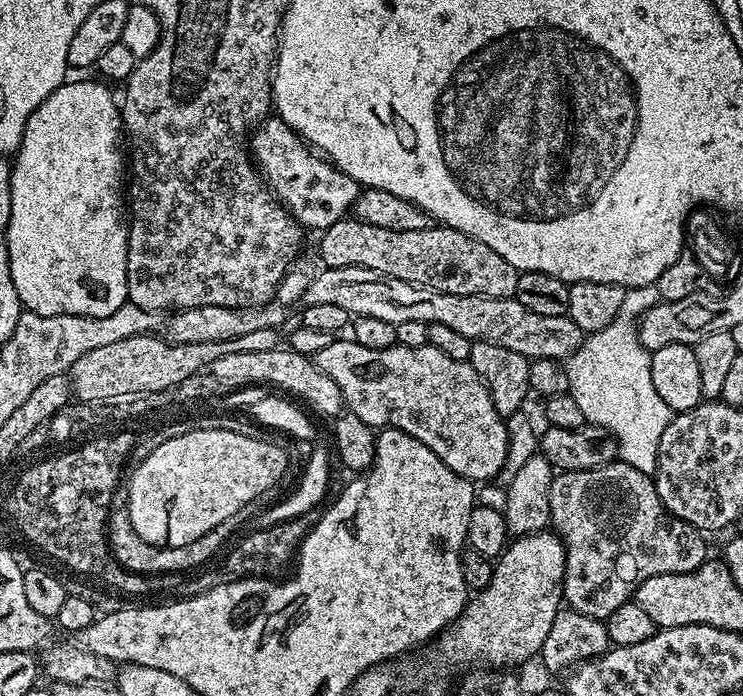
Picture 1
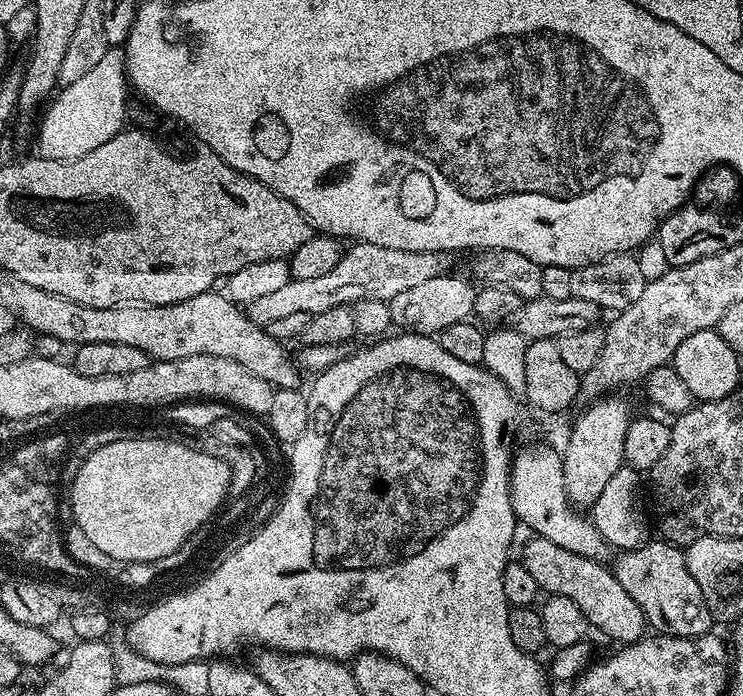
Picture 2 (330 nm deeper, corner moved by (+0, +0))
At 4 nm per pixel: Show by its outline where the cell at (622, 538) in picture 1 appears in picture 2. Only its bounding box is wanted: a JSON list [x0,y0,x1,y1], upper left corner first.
[614,538,714,639]

